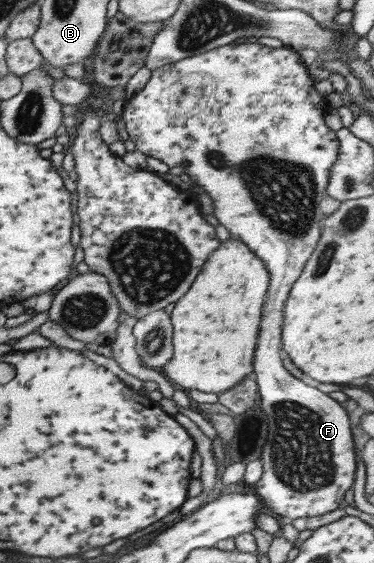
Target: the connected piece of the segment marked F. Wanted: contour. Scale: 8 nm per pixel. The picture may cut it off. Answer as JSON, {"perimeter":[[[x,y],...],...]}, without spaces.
{"perimeter":[[[229,43],[225,46],[208,50],[203,54],[196,54],[192,57],[181,59],[180,61],[165,65],[161,68],[156,68],[143,90],[135,94],[132,98],[127,100],[127,103],[122,110],[122,119],[125,122],[128,135],[135,144],[136,150],[141,151],[146,156],[153,156],[158,158],[161,162],[165,162],[167,166],[181,166],[184,168],[184,173],[193,178],[193,182],[199,184],[204,192],[209,194],[214,204],[215,218],[223,225],[231,235],[239,238],[240,242],[246,246],[257,256],[267,270],[269,270],[270,285],[269,296],[266,296],[265,312],[263,314],[263,322],[261,322],[261,334],[259,334],[259,348],[255,352],[254,372],[256,383],[258,384],[259,398],[261,398],[262,411],[266,416],[267,437],[264,440],[263,446],[258,450],[259,458],[263,465],[263,474],[261,478],[252,486],[253,491],[263,501],[263,505],[267,510],[271,510],[273,514],[279,516],[287,516],[287,518],[303,518],[311,516],[321,516],[329,512],[334,512],[340,509],[341,503],[344,502],[344,496],[347,490],[353,487],[354,474],[356,470],[356,455],[354,449],[352,429],[352,416],[345,410],[344,404],[335,401],[327,393],[319,391],[317,387],[305,384],[301,379],[294,378],[283,367],[281,360],[282,336],[281,330],[283,326],[283,302],[287,300],[287,292],[291,290],[293,282],[299,278],[307,258],[311,256],[311,252],[315,250],[315,242],[321,238],[321,220],[325,218],[323,212],[319,212],[319,204],[323,198],[324,192],[328,185],[331,165],[337,160],[339,141],[336,137],[336,132],[329,129],[325,125],[325,115],[329,111],[328,98],[323,96],[317,89],[315,89],[315,80],[311,78],[308,71],[308,66],[296,55],[296,51],[285,46],[280,48],[271,48],[260,43]]]}

